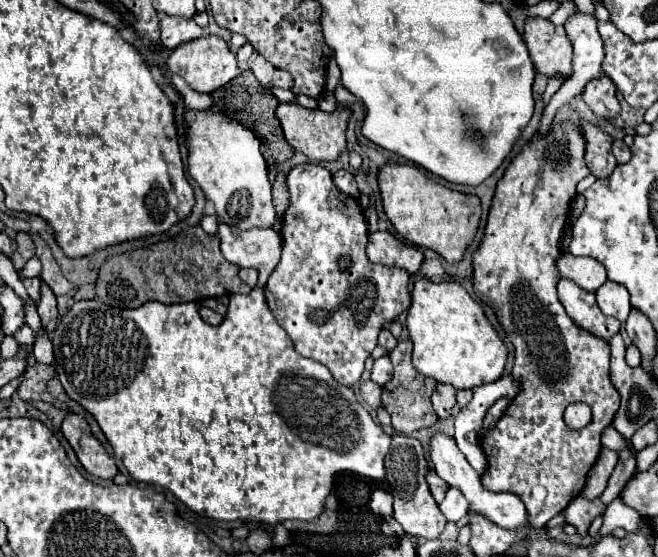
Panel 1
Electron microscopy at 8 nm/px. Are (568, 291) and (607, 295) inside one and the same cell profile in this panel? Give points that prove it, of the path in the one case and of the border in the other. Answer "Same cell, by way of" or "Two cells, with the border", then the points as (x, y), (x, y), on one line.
Two cells, with the border (595, 292), (597, 305), (599, 306), (599, 309), (601, 309), (601, 311), (605, 315), (608, 315), (609, 317), (614, 317), (622, 323)

